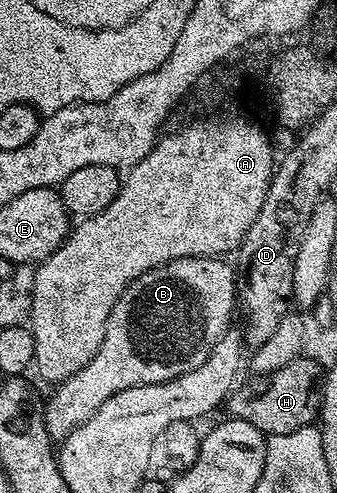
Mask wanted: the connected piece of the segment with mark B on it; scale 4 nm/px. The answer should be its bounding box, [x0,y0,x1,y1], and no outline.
[44,256,238,442]

